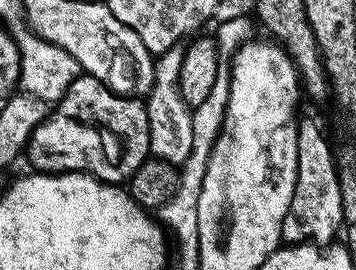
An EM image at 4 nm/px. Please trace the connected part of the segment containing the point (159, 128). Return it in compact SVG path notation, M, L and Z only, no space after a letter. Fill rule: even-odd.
M176 46L167 52L158 53L155 60L155 77L151 91L145 97L147 121L149 122L150 155L156 160L164 160L176 166L182 166L185 158L189 158L189 150L193 150L193 118L191 107L179 92L181 78L181 62L184 49Z

